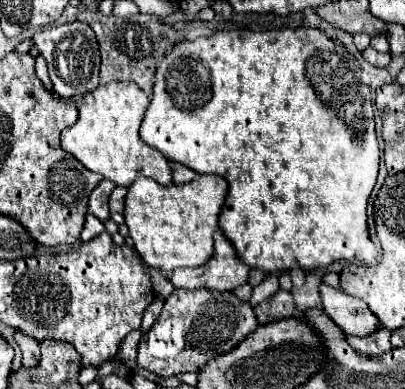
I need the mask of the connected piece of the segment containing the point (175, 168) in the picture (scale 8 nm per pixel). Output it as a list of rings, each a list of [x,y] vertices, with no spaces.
[[[170,163],[170,169],[172,169],[172,183],[174,185],[182,185],[182,183],[188,183],[190,179],[196,177],[196,173],[180,163]]]

